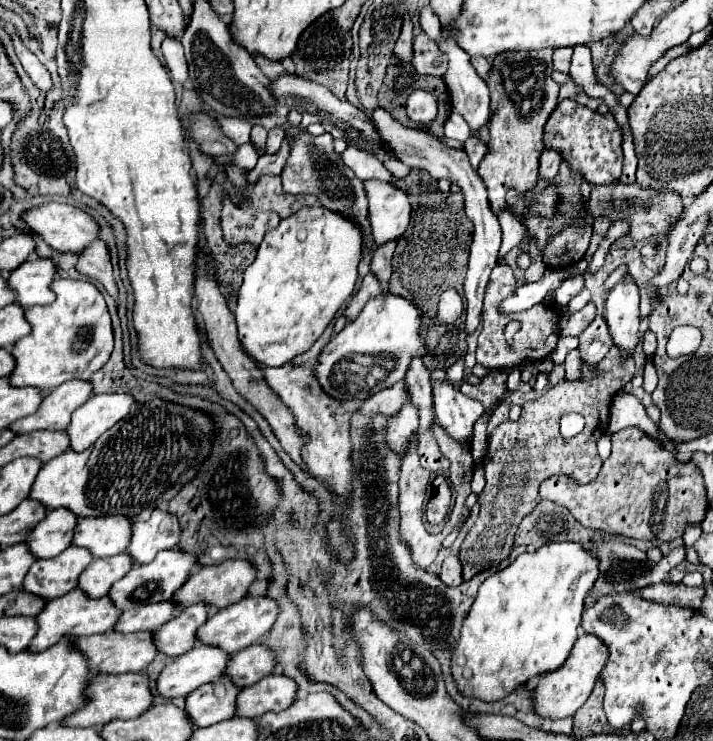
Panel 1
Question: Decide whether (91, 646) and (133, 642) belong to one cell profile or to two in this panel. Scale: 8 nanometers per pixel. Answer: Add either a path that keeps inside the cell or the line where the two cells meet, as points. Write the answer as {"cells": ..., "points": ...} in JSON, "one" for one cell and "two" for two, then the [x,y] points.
{"cells":"one","points":[[102,646]]}

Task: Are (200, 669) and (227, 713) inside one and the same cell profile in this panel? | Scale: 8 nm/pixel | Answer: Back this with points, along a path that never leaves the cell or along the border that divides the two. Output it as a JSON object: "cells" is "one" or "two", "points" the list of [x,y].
{"cells":"two","points":[[186,698],[187,695],[193,693],[201,685],[211,683],[211,681],[225,674]]}

